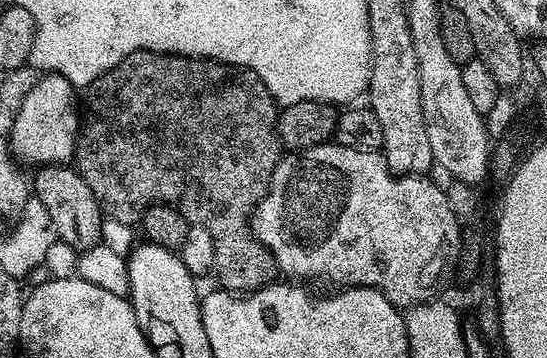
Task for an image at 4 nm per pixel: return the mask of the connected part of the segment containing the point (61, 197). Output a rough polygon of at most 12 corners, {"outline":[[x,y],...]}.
{"outline":[[69,165],[42,167],[31,191],[74,252],[101,240],[103,212]]}

